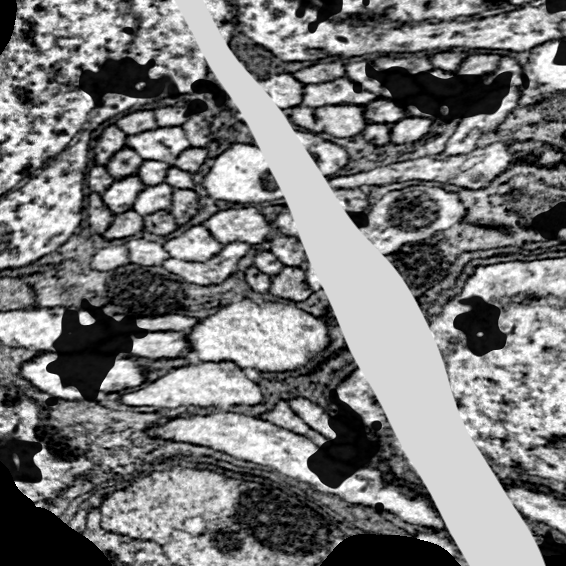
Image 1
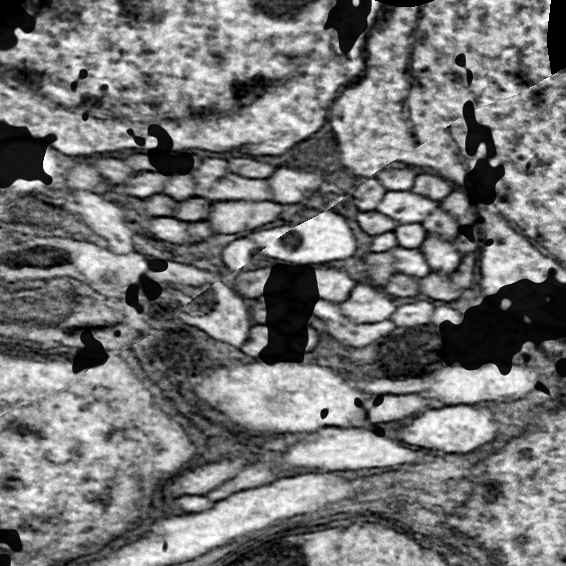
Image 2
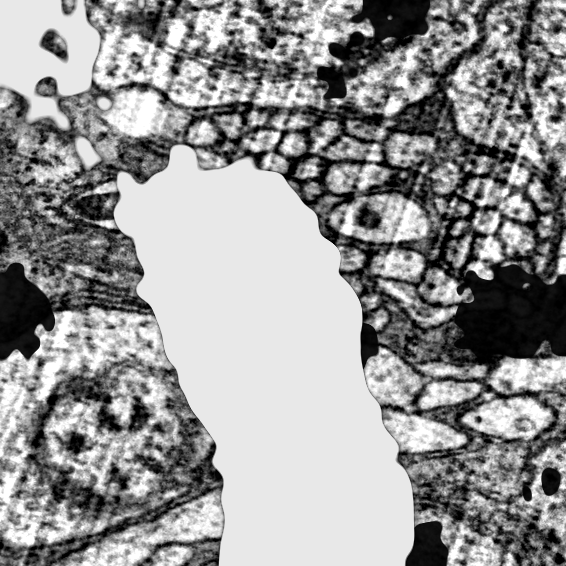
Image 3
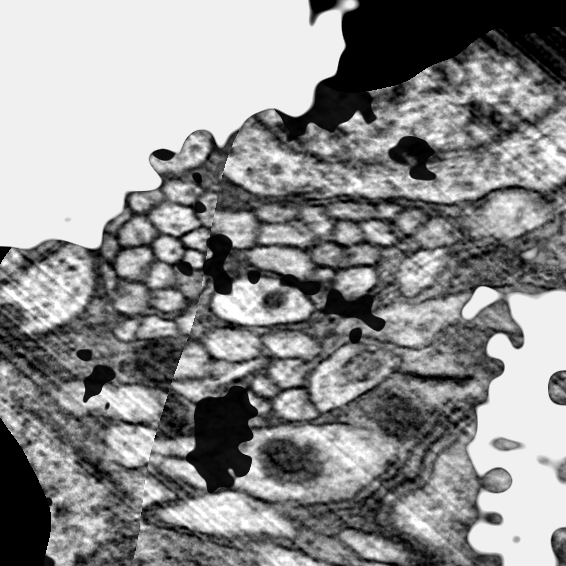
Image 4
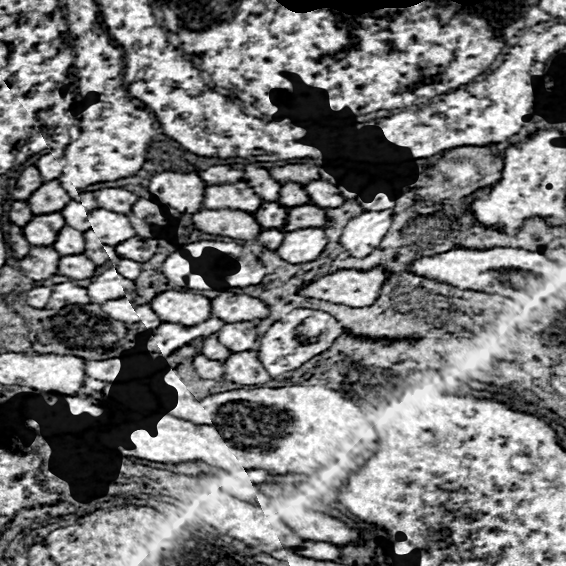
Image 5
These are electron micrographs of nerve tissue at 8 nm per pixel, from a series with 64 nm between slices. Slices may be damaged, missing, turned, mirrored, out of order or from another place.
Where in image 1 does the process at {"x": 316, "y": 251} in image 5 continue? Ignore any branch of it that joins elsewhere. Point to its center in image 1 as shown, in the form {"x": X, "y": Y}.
{"x": 408, "y": 131}

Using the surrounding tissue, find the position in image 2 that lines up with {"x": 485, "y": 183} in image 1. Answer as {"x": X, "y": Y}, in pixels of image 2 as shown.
{"x": 98, "y": 286}

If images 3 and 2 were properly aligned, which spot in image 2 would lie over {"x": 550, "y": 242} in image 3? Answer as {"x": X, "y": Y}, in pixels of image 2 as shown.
{"x": 476, "y": 251}

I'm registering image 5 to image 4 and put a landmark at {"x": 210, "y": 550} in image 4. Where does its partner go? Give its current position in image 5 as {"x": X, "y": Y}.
{"x": 143, "y": 473}

